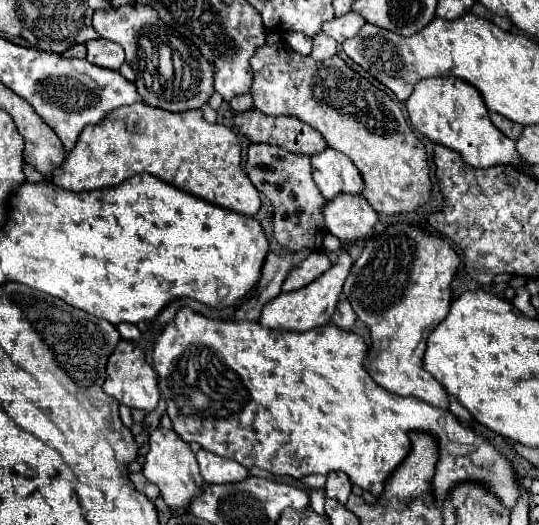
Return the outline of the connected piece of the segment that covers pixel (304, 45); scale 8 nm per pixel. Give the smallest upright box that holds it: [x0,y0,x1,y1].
[285,32,313,56]

